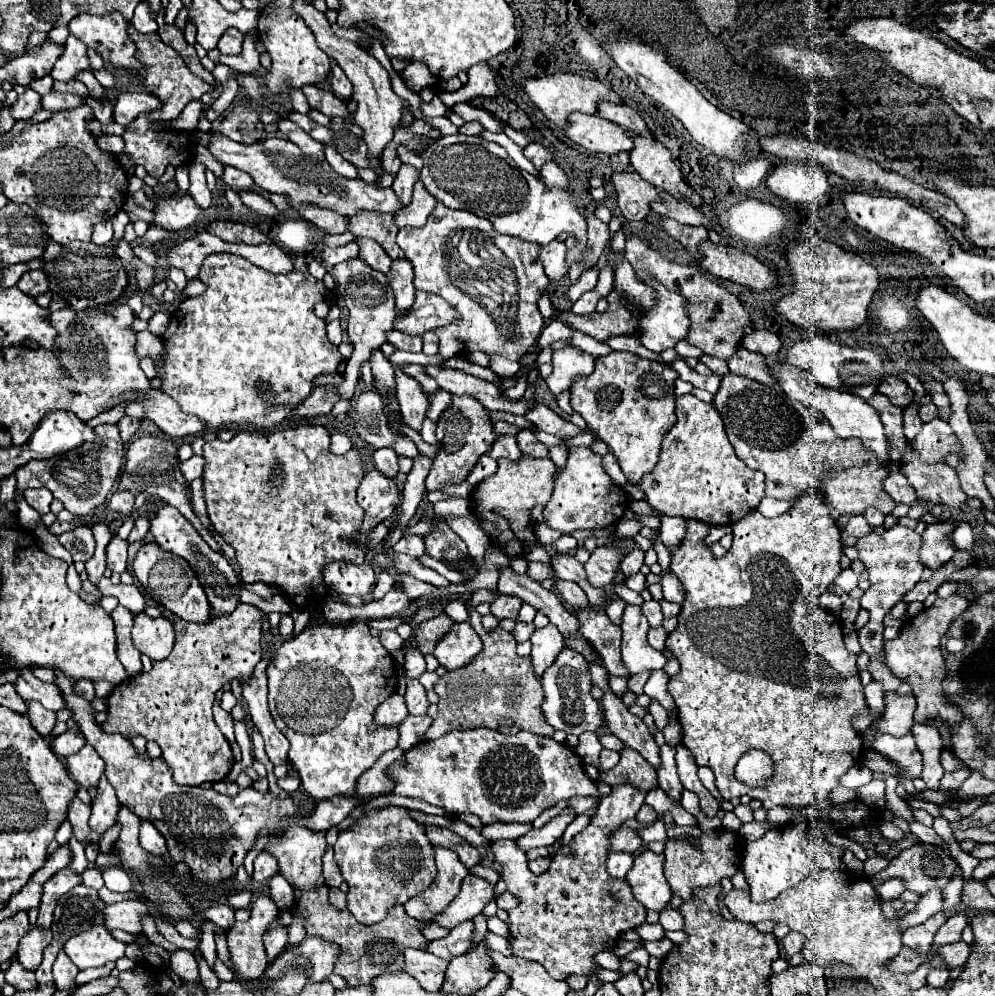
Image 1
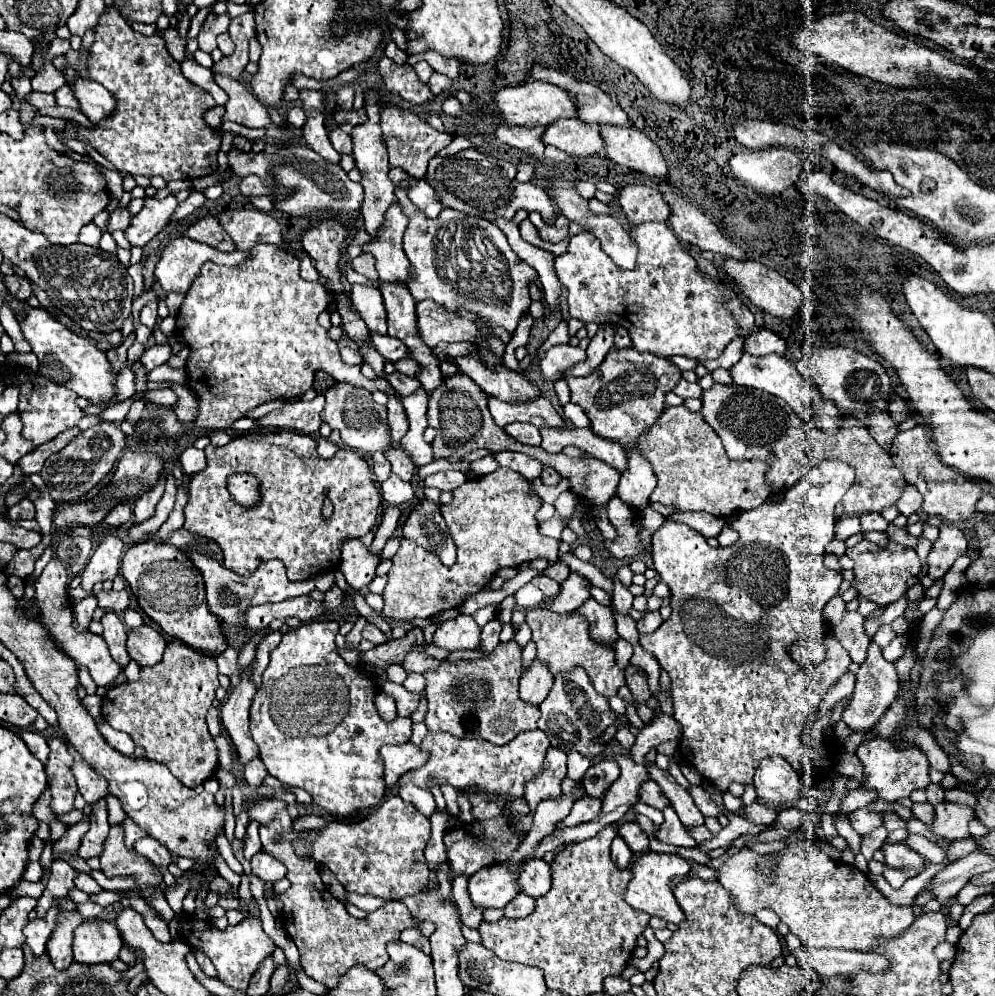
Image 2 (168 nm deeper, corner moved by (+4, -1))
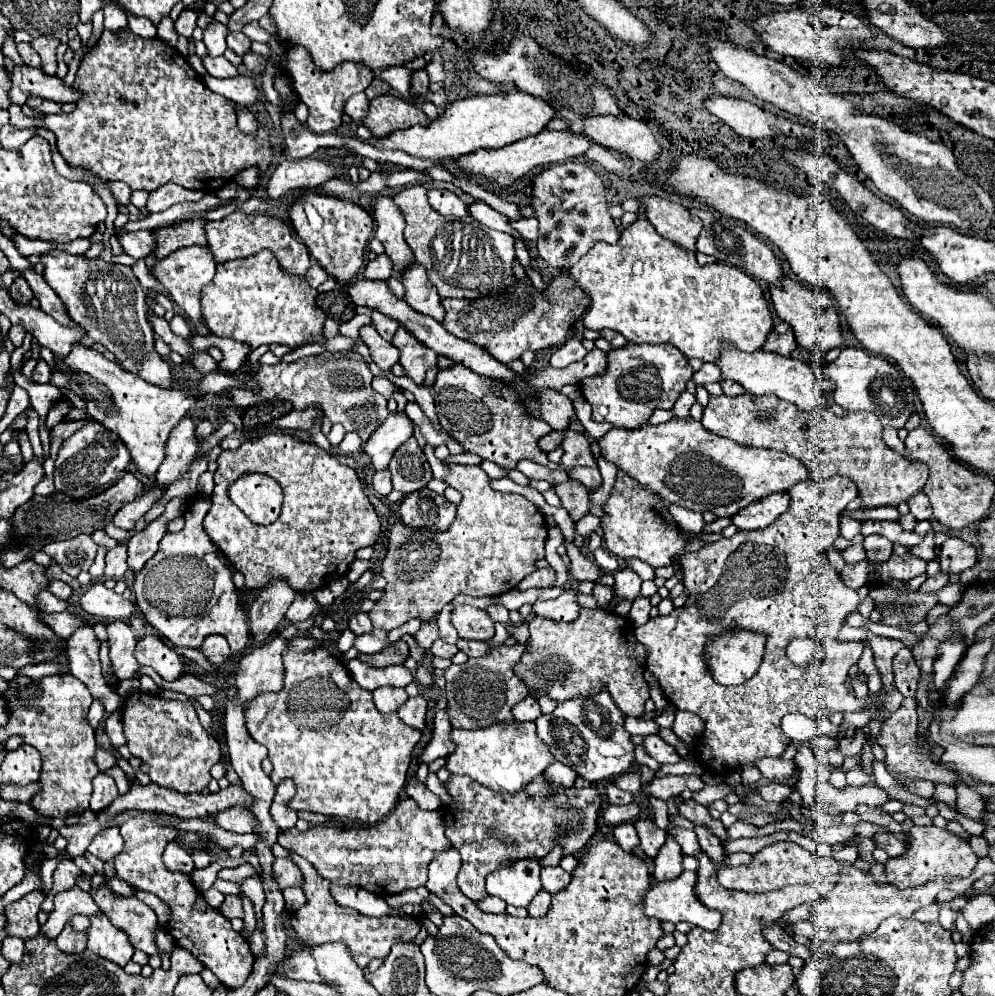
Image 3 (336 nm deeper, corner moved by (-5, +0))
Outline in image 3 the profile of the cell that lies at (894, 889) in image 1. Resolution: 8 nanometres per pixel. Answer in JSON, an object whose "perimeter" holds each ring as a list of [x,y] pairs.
{"perimeter":[[[934,825],[930,827],[912,827],[906,835],[906,853],[894,859],[888,859],[884,863],[884,871],[888,877],[888,883],[908,889],[908,887],[920,887],[928,881],[936,881],[940,877],[970,877],[978,857],[970,849],[970,845],[946,829],[938,829]]]}

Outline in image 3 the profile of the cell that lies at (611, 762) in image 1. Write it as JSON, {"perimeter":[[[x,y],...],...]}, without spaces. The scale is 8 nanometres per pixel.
{"perimeter":[[[606,783],[606,795],[608,795],[608,801],[614,805],[628,805],[634,801],[632,793],[618,789],[614,783]]]}

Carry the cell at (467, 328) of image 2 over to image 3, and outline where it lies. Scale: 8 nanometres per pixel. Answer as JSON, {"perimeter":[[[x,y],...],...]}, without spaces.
{"perimeter":[[[558,275],[544,285],[544,291],[538,291],[532,283],[516,281],[498,297],[444,299],[442,305],[446,309],[444,329],[464,341],[486,347],[500,363],[510,363],[520,359],[524,351],[536,353],[564,343],[568,329],[580,321],[580,315],[584,315],[588,299],[584,299],[584,291],[576,287],[576,279]]]}

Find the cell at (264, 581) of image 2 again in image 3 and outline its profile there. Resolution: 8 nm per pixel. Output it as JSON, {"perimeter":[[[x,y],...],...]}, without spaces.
{"perimeter":[[[274,579],[268,587],[256,591],[256,601],[248,607],[248,621],[254,641],[264,643],[274,635],[284,619],[284,613],[292,605],[296,591],[292,591],[284,581]]]}

